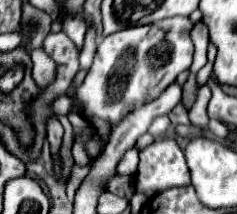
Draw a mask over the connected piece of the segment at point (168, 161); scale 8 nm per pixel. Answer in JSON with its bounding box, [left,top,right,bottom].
[134,116,191,198]

